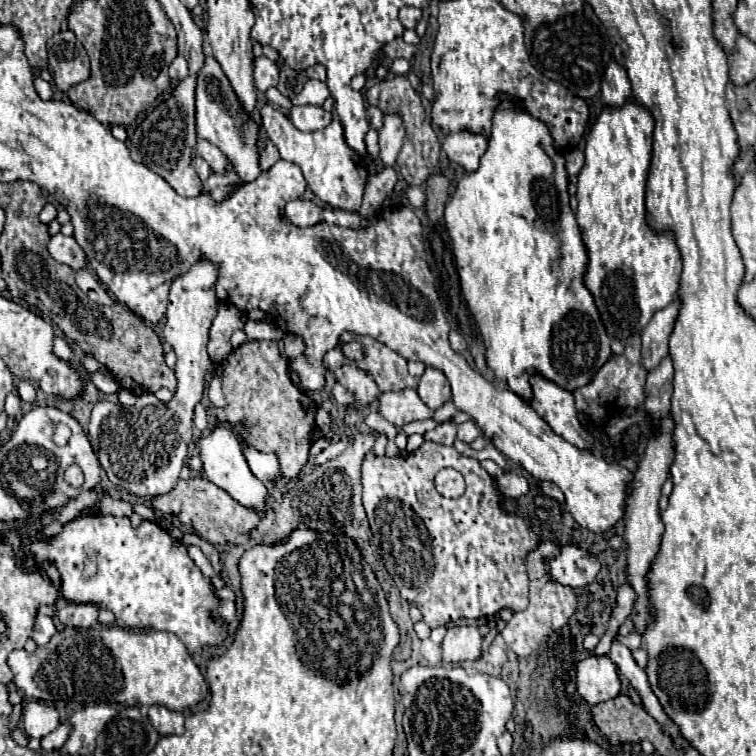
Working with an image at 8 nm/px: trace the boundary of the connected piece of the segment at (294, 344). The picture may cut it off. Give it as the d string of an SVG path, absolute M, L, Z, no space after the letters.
M286 333L285 338L283 338L284 344L284 355L286 356L287 360L290 362L293 359L301 356L305 351L305 344L301 337Z

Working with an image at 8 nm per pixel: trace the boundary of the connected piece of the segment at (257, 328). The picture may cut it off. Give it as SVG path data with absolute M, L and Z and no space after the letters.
M249 320L249 326L243 328L247 334L247 340L281 340L283 338L283 330L277 328L275 324L267 324L267 322L253 322Z

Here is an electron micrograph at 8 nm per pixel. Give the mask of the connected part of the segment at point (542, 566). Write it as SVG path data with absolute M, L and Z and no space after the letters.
M543 542L537 550L529 552L525 556L527 564L527 576L529 576L529 606L525 612L513 614L513 618L507 622L505 630L501 632L505 644L517 654L517 656L529 656L533 650L539 648L543 640L547 640L555 630L563 628L569 620L569 616L575 612L577 606L577 594L561 584L555 584L547 576L547 564L543 562L545 556L555 556L559 552L559 546L553 542Z

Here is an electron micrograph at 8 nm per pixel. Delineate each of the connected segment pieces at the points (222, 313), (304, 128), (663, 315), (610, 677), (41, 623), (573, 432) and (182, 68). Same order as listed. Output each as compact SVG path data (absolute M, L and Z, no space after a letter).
M223 304L209 328L209 358L213 362L223 362L223 358L231 352L231 334L247 322L247 316L243 320L243 312L237 308L231 308L229 304Z
M293 106L289 112L289 120L301 132L315 132L331 122L331 114L321 106Z
M679 300L659 310L641 334L641 344L643 344L641 366L647 372L655 370L661 364L661 360L667 358L667 340L671 334L671 324L675 324L675 312L679 312Z
M589 656L577 664L577 692L587 704L599 704L621 692L617 668L609 656Z
M39 614L37 622L35 622L35 630L33 630L33 640L37 642L37 646L45 646L55 632L57 632L57 628L55 628L53 620L49 616Z
M539 374L531 376L531 386L535 396L529 404L553 428L553 432L563 436L579 450L591 450L595 440L579 422L573 394L557 384L551 384L549 380L543 380Z
M177 56L171 62L171 66L169 66L169 76L171 76L171 82L173 84L179 82L179 80L183 80L187 76L187 72L189 72L189 68L187 68L187 60L183 56Z

